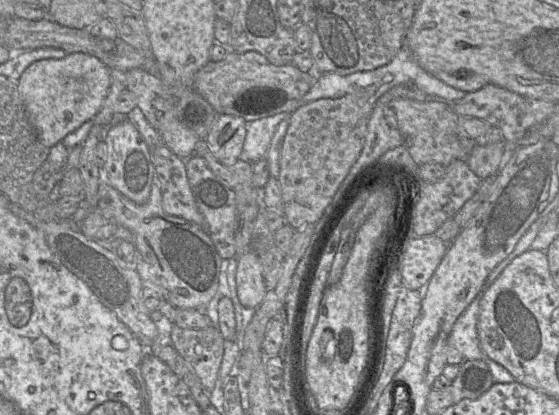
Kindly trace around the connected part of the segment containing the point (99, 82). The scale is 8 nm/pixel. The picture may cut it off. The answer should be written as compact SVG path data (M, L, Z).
M72 53L63 59L34 62L22 73L17 87L36 136L51 148L82 124L93 120L109 91L110 69L92 55Z

